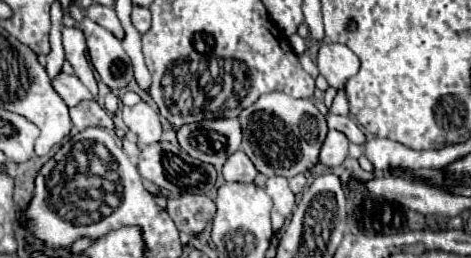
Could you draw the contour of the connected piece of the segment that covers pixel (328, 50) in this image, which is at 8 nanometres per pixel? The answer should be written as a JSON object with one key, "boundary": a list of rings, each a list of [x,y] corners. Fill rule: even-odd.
{"boundary":[[[323,43],[317,55],[317,67],[331,87],[343,89],[347,79],[351,79],[359,71],[361,63],[359,57],[347,45]]]}

